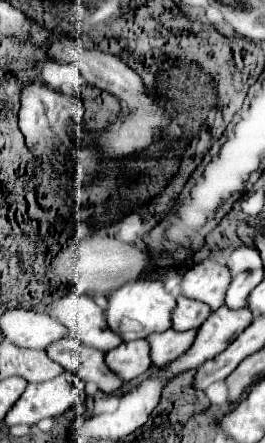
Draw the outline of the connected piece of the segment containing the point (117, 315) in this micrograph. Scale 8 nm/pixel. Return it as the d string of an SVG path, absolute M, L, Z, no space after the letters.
M133 280L113 290L107 296L105 318L109 330L113 330L117 336L121 336L127 342L137 338L147 338L153 332L163 332L171 328L173 308L175 308L175 298L163 288L159 280Z

